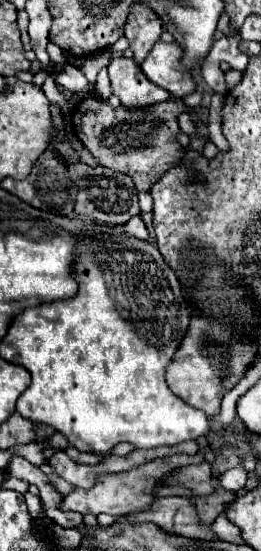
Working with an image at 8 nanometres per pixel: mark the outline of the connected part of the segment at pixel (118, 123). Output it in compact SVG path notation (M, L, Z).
M85 98L71 114L75 136L93 154L97 164L111 170L119 170L131 176L137 190L149 190L159 176L179 162L181 146L175 136L179 132L177 116L187 112L181 100L167 100L147 108L111 108L109 102L97 98Z

